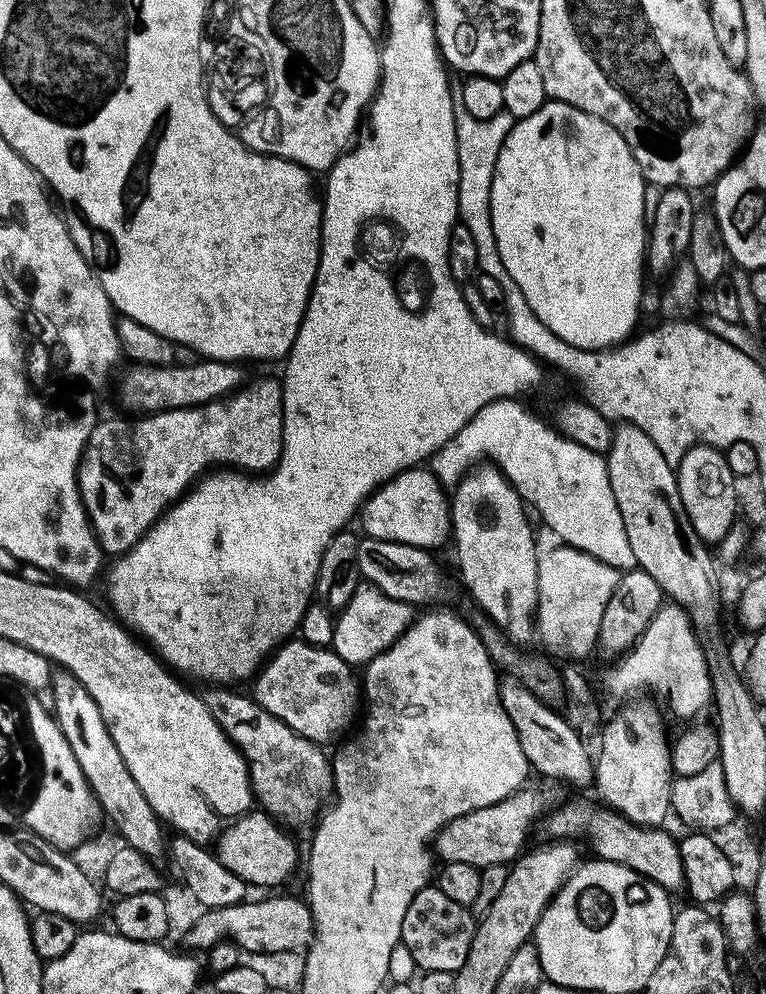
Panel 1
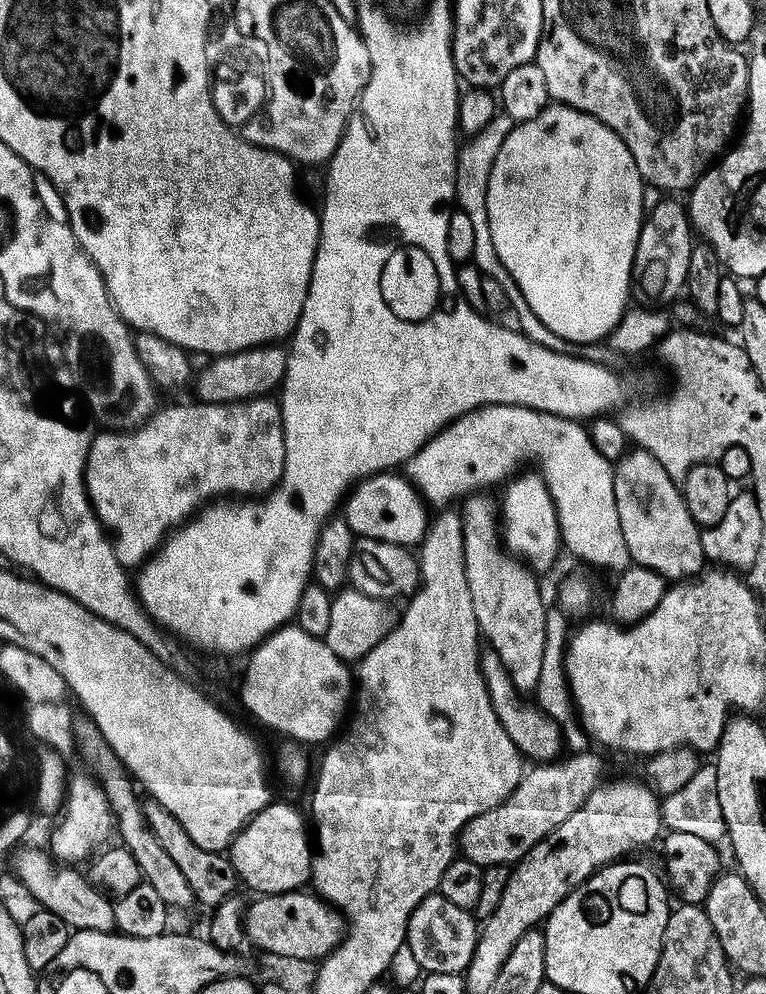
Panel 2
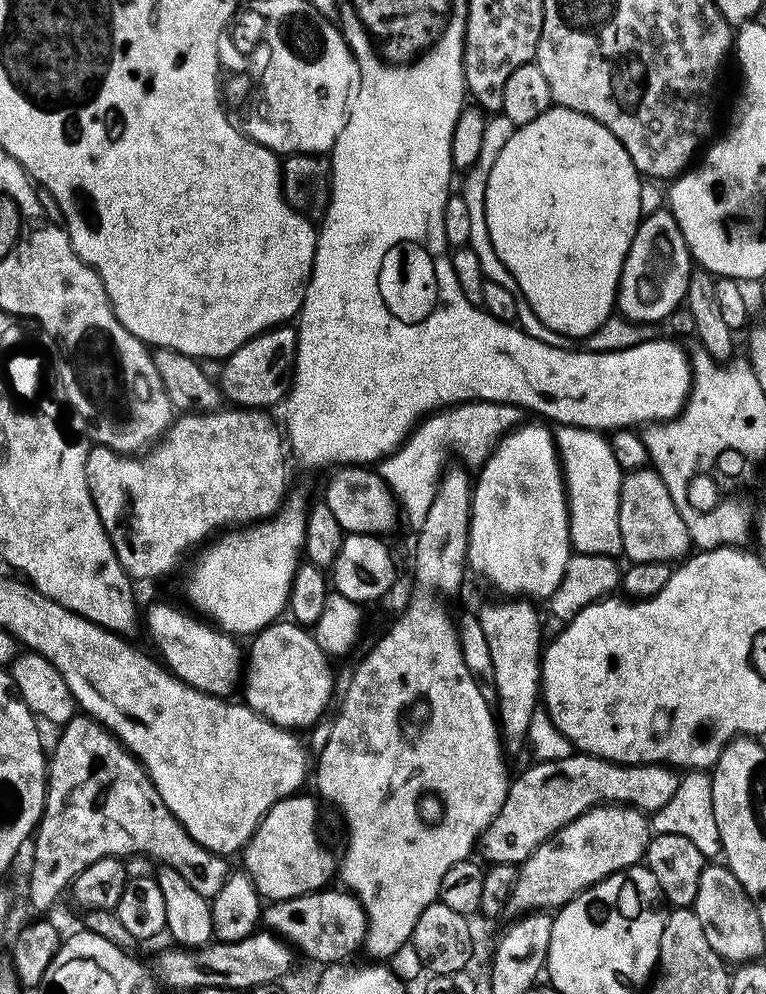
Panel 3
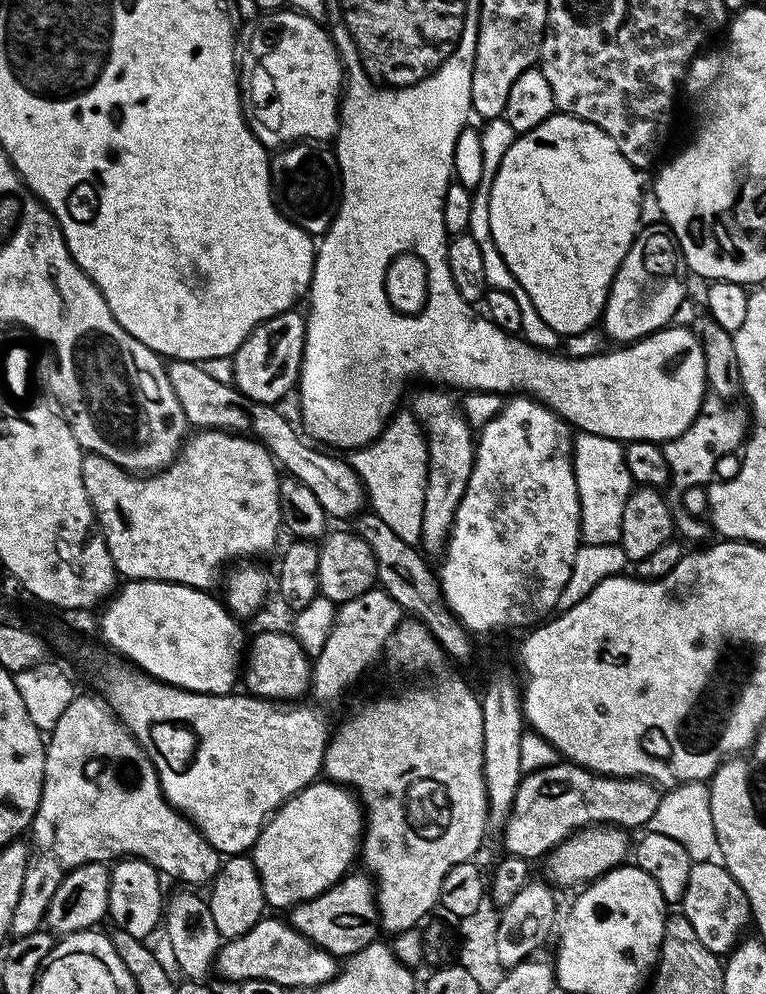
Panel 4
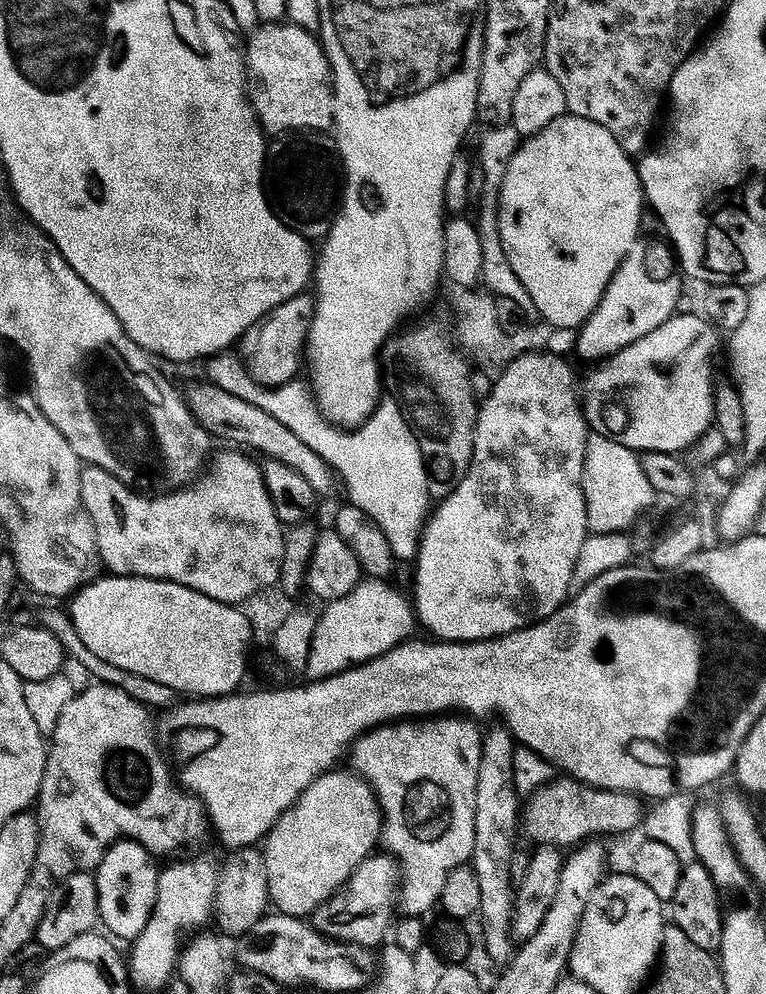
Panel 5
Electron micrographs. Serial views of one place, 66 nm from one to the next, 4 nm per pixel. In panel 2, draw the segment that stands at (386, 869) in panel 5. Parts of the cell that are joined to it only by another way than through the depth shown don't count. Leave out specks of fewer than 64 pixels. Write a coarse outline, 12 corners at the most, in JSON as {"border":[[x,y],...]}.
{"border":[[312,890],[255,897],[247,943],[319,962],[346,921]]}

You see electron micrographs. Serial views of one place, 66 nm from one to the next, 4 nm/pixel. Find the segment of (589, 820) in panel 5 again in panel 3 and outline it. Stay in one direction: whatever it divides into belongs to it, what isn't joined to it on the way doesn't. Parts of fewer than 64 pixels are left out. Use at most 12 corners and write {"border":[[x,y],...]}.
{"border":[[573,754],[513,779],[480,833],[519,866],[601,804],[656,813],[681,777],[662,764]]}

